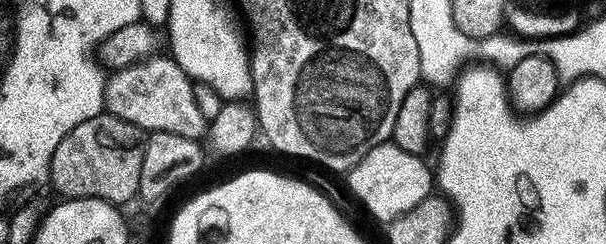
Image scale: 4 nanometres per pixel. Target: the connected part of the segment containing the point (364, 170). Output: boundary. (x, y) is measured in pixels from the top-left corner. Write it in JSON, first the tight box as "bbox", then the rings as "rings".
{"bbox":[348,142,432,222],"rings":[[[392,142],[368,150],[364,158],[348,173],[350,188],[354,196],[382,222],[389,222],[424,202],[432,192],[432,168],[425,164],[422,156],[408,154]]]}

